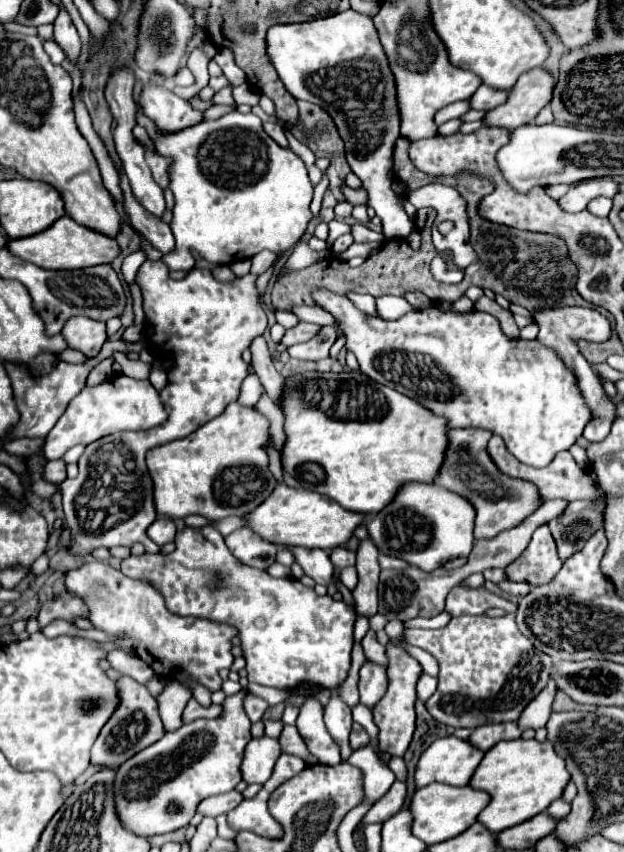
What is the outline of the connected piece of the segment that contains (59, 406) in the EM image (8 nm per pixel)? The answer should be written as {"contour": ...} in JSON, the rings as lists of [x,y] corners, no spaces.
{"contour":[[[108,338],[104,343],[101,351],[96,357],[91,358],[87,364],[69,364],[69,362],[59,362],[55,366],[55,370],[51,370],[49,376],[43,378],[33,378],[31,372],[27,370],[27,366],[17,366],[17,364],[9,364],[5,362],[5,368],[9,372],[9,378],[13,382],[13,392],[15,392],[15,400],[17,400],[17,408],[21,412],[21,420],[15,426],[13,434],[9,438],[45,438],[49,434],[49,430],[55,426],[55,422],[59,420],[59,416],[63,414],[63,410],[67,408],[67,404],[85,388],[85,380],[87,374],[91,372],[93,366],[96,366],[103,359],[109,358],[113,352],[120,351],[125,354],[130,352],[142,351],[139,343],[128,344],[122,339]]]}

